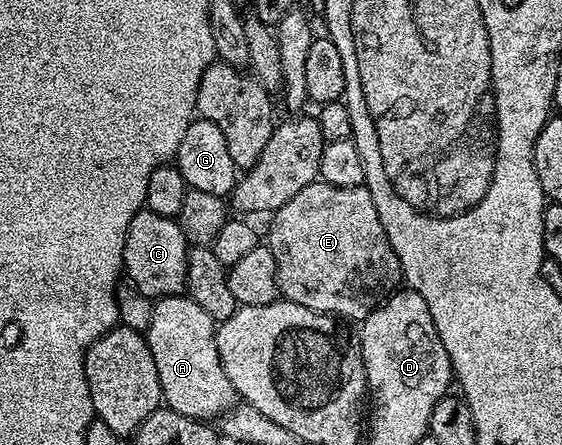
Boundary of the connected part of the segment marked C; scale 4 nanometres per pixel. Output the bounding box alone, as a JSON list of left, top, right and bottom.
[123,208,189,298]

